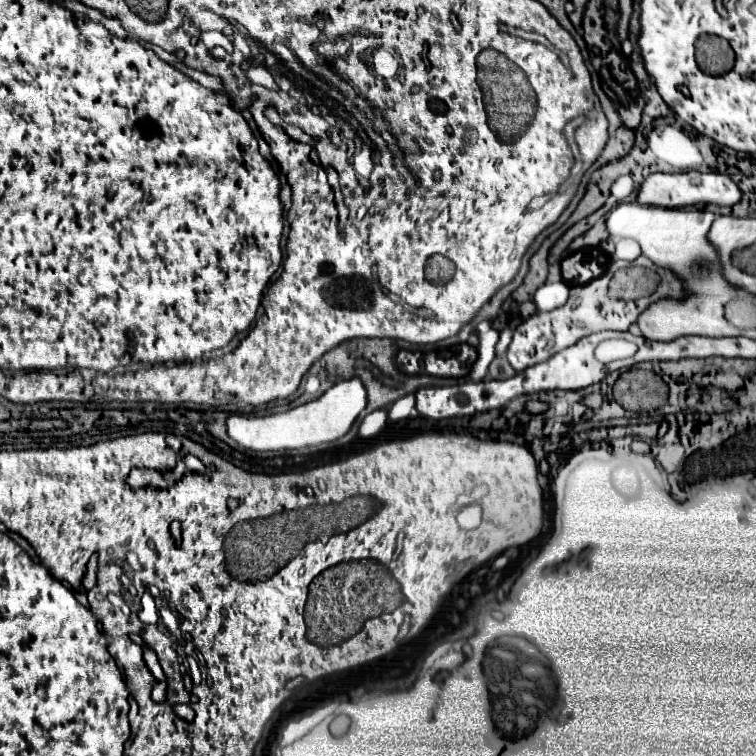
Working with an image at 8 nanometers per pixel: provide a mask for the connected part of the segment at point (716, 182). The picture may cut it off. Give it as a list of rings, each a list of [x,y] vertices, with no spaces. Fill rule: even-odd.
[[[688,171],[688,173],[654,173],[640,185],[638,203],[642,205],[656,205],[656,207],[684,207],[684,205],[696,205],[696,203],[714,203],[714,205],[734,205],[740,201],[740,189],[736,183],[720,173],[700,173],[700,171]]]

